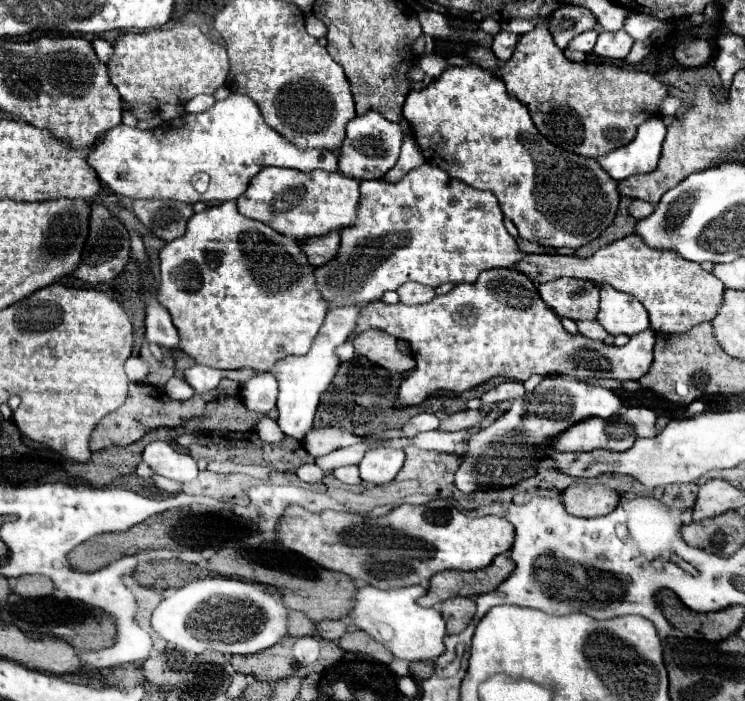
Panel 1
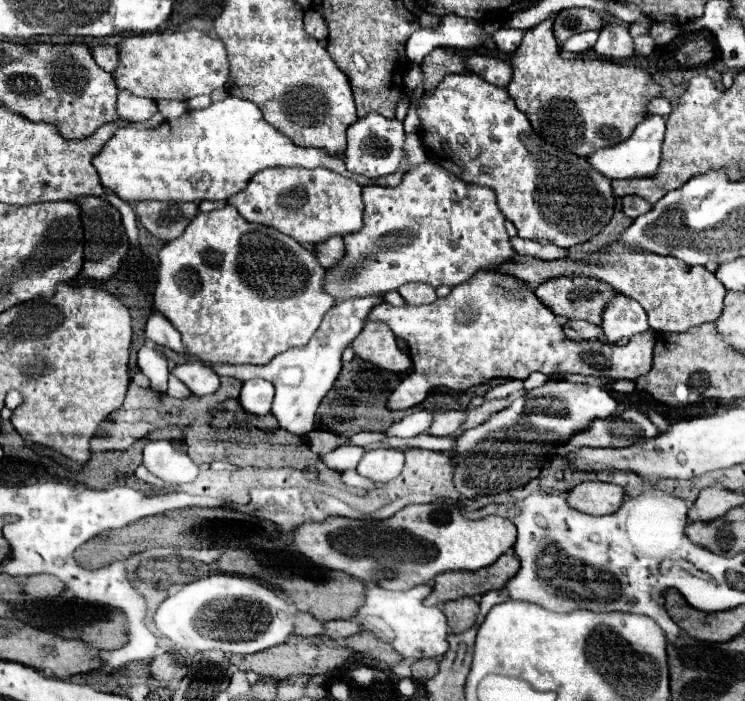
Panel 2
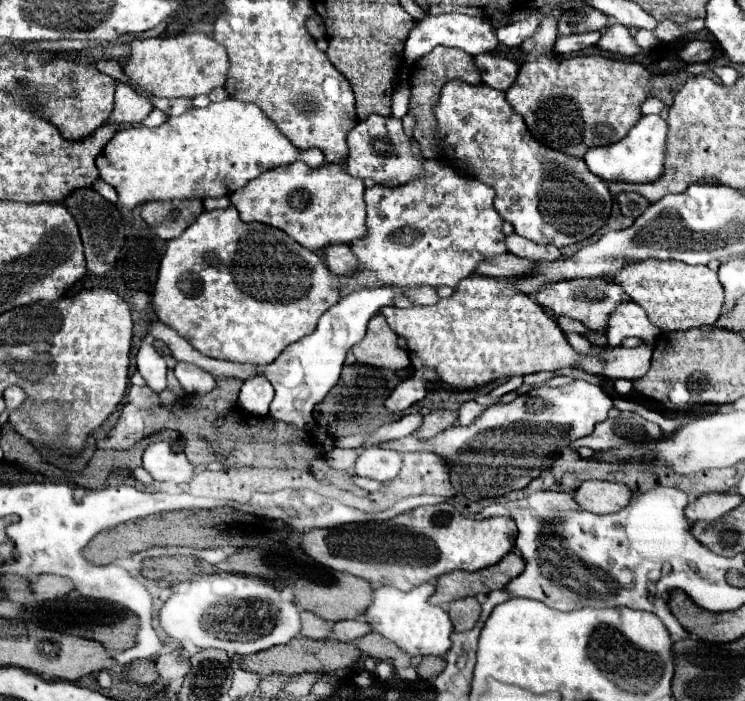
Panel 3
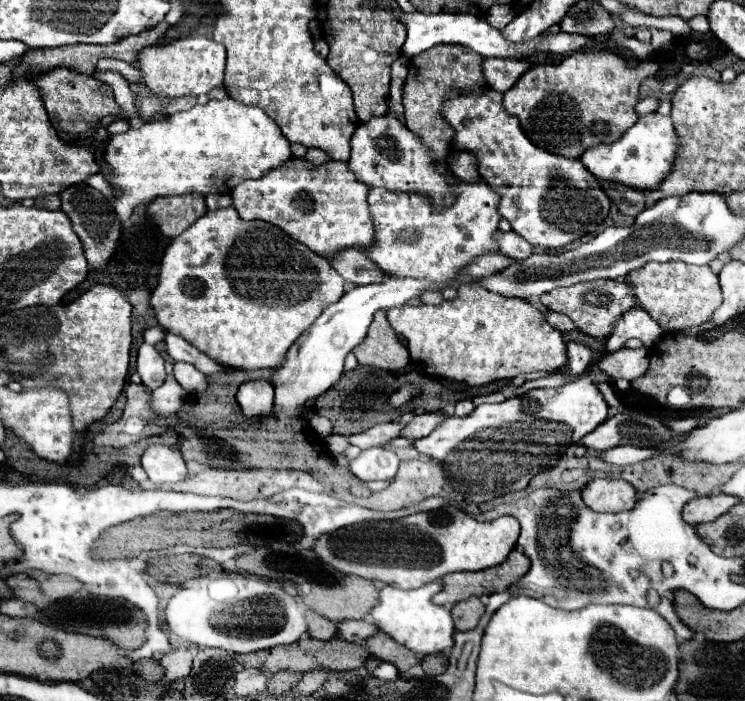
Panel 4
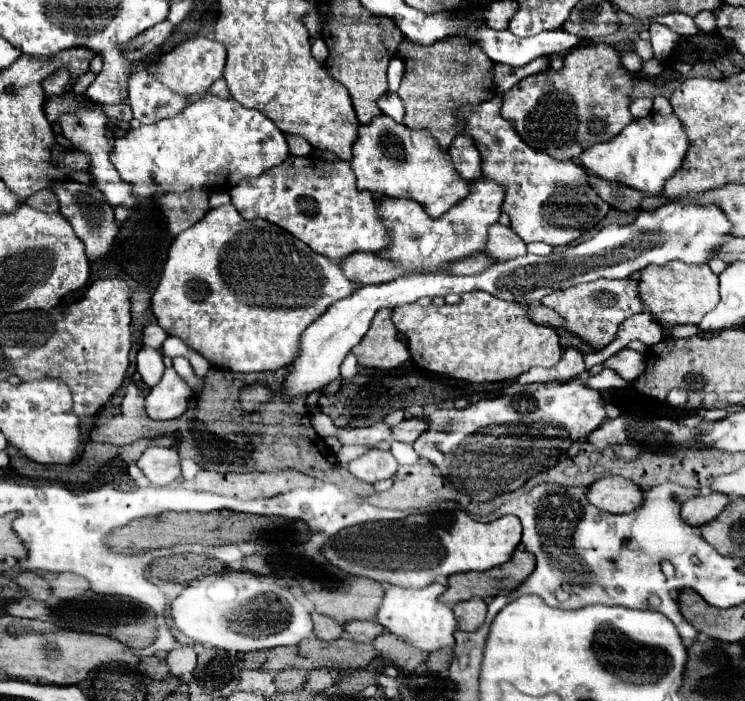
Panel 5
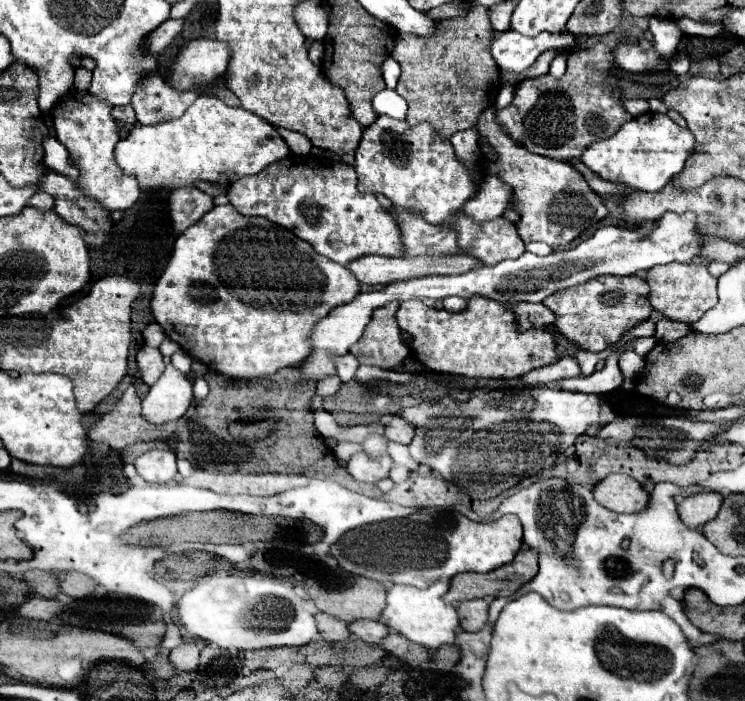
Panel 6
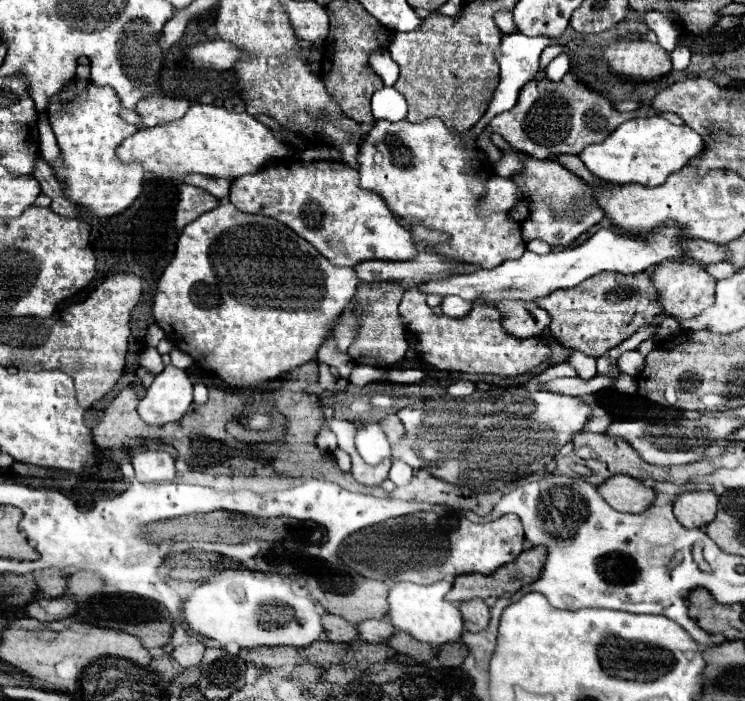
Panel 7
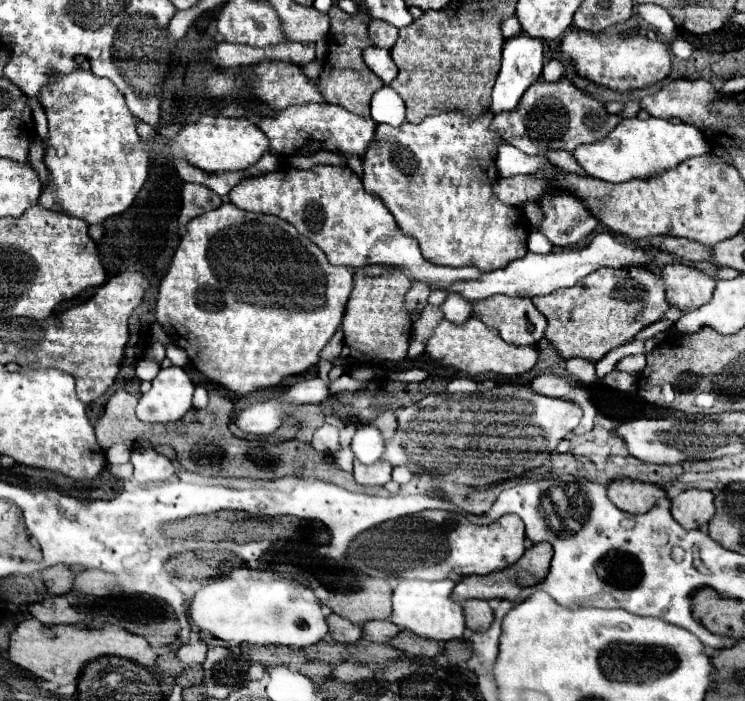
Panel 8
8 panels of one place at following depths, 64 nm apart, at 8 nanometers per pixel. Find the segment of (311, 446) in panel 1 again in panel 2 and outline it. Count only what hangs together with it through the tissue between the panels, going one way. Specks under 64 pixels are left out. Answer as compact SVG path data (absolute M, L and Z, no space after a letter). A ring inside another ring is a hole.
M312 430L308 434L308 444L310 444L310 450L318 456L338 448L344 444L344 438L342 436L336 436L336 434L330 434L326 430Z

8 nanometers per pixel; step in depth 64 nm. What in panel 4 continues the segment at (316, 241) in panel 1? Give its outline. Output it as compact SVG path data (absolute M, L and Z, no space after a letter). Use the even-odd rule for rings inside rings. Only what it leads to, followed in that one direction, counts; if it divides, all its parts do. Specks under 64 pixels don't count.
M356 248L338 252L332 260L332 266L350 284L372 284L390 278L386 272L380 272L380 268L376 268L376 264L372 264L372 260L368 260L368 256L362 250Z

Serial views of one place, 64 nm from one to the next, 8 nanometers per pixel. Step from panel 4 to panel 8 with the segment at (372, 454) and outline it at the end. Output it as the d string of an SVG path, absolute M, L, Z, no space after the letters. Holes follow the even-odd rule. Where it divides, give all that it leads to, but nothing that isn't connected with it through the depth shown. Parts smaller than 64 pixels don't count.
M354 460L354 478L362 486L384 486L392 480L392 466L388 462L374 462L370 466Z

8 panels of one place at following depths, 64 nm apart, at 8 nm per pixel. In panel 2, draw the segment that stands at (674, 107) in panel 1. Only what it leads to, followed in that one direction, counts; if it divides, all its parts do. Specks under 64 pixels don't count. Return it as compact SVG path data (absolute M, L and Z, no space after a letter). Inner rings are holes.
M652 98L650 102L648 102L648 112L650 114L660 114L660 116L668 116L670 112L672 112L672 108L670 108L670 104L668 104L668 100L664 100L664 98Z

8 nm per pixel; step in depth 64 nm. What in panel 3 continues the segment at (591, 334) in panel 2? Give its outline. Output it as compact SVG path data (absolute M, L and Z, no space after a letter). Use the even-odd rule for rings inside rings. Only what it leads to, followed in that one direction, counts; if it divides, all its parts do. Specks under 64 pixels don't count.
M558 316L556 318L556 324L558 324L558 328L564 332L564 334L568 334L568 332L576 332L576 334L586 334L588 330L580 324L580 322L576 322L574 318L566 318L566 316Z

